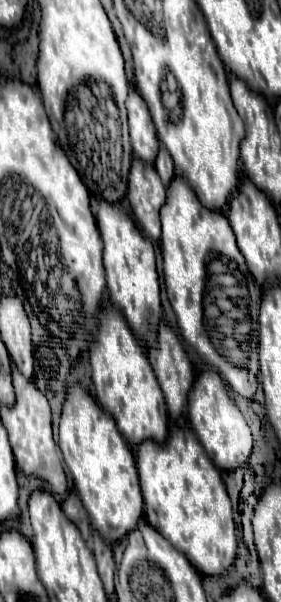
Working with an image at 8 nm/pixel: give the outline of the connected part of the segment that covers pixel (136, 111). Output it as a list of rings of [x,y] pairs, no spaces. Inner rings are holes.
[[[135,88],[129,92],[127,110],[129,110],[129,134],[131,134],[133,154],[139,156],[143,162],[153,164],[159,150],[159,138],[149,108],[145,106],[145,100],[141,98],[141,94],[137,94]]]

